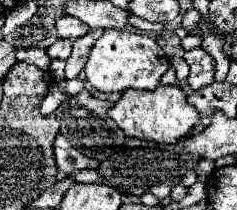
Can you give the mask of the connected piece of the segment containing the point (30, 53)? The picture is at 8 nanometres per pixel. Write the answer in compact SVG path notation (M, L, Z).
M17 49L17 61L33 63L41 69L49 69L49 63L51 63L51 59L43 49Z

